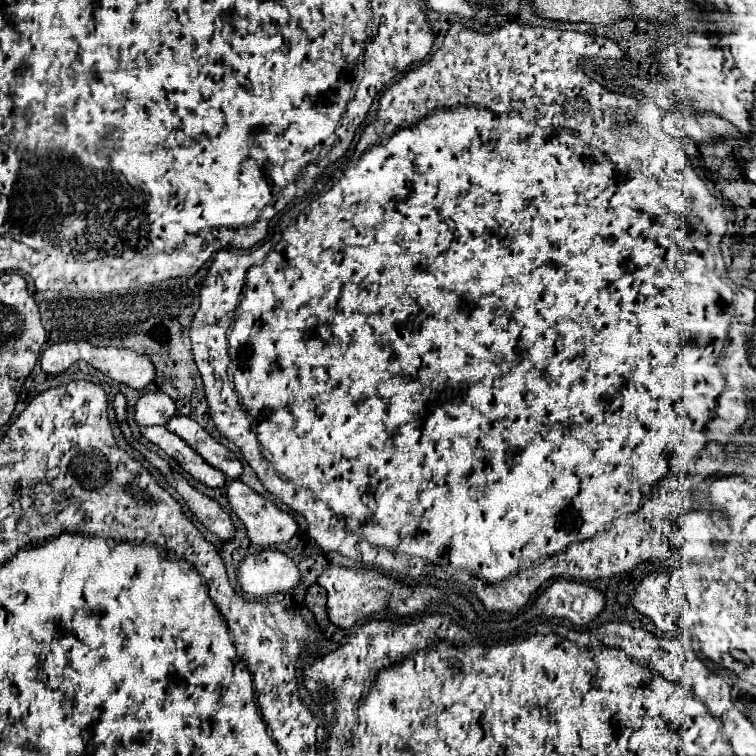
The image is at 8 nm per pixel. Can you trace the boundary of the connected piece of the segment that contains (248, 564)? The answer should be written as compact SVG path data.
M280 550L250 554L240 566L240 584L252 596L290 592L300 586L300 580L300 568Z

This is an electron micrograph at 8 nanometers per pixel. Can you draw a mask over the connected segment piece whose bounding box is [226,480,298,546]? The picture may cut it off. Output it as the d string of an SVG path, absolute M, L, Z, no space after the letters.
M232 480L226 488L228 500L230 500L230 508L236 512L236 516L244 522L246 530L248 530L248 538L252 544L256 546L268 546L268 544L280 544L280 542L288 542L298 534L298 522L294 520L292 514L282 512L276 504L272 504L270 500L262 498L260 494L256 494L250 486L246 486L240 480Z

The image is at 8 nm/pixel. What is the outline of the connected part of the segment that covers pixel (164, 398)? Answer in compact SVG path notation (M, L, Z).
M150 390L142 394L136 402L134 420L140 426L166 426L174 416L176 416L174 400L160 390Z

